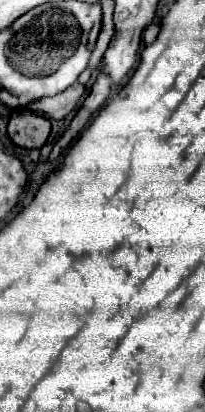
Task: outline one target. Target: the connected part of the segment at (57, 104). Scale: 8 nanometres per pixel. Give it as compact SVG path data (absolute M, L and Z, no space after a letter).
M73 83L65 93L59 93L55 97L45 97L29 105L31 111L43 113L49 119L65 119L79 103L81 95L85 93L85 85Z

